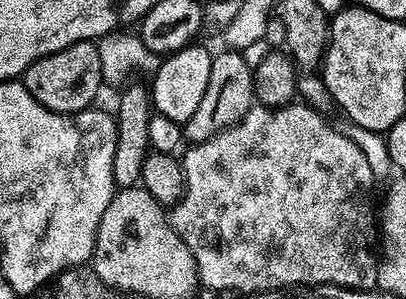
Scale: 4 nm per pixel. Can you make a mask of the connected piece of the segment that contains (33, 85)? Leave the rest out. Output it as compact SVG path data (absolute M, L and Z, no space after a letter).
M79 42L70 44L70 48L62 48L62 52L54 52L24 71L24 86L46 108L59 114L77 114L80 110L89 109L104 82L102 76L102 60L98 60L96 42Z

